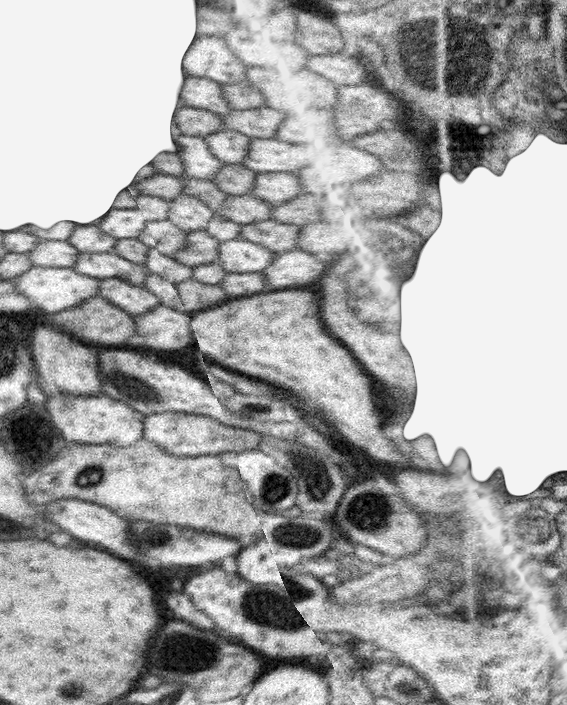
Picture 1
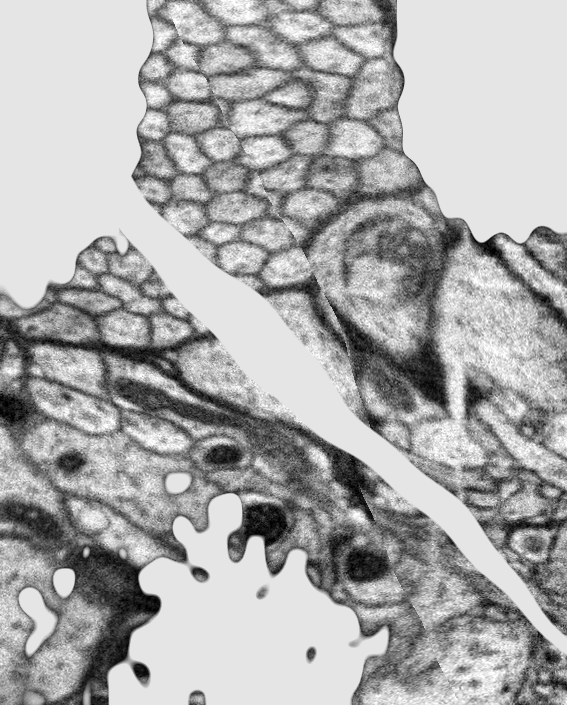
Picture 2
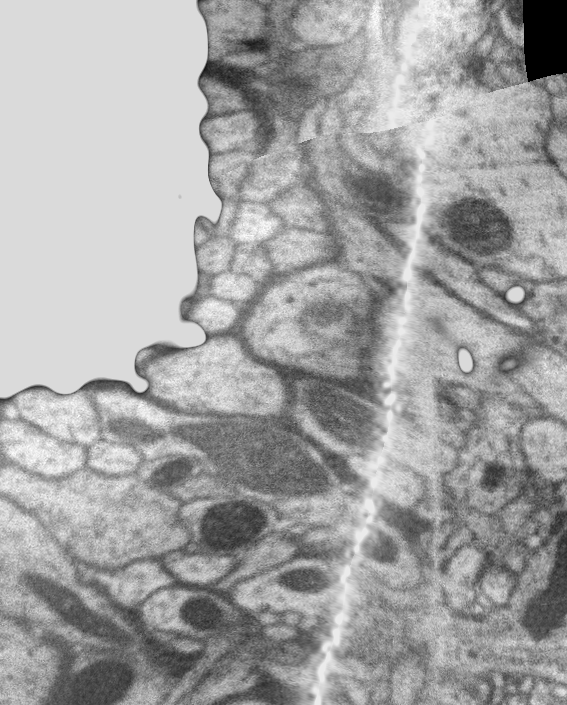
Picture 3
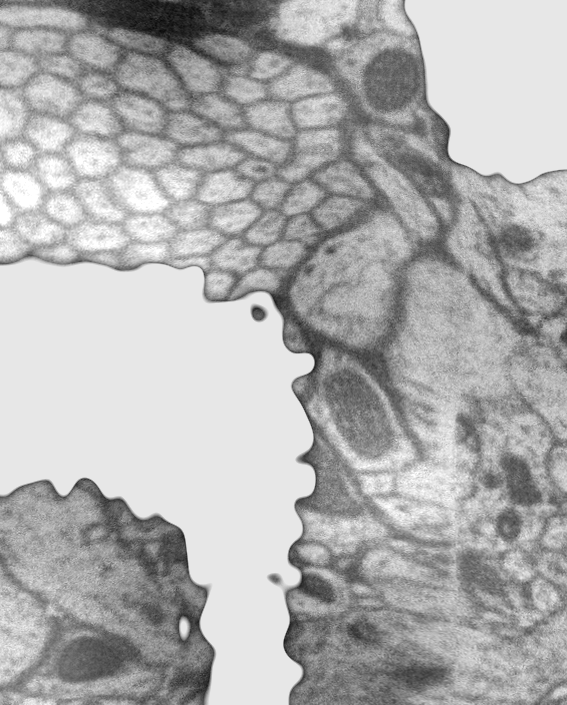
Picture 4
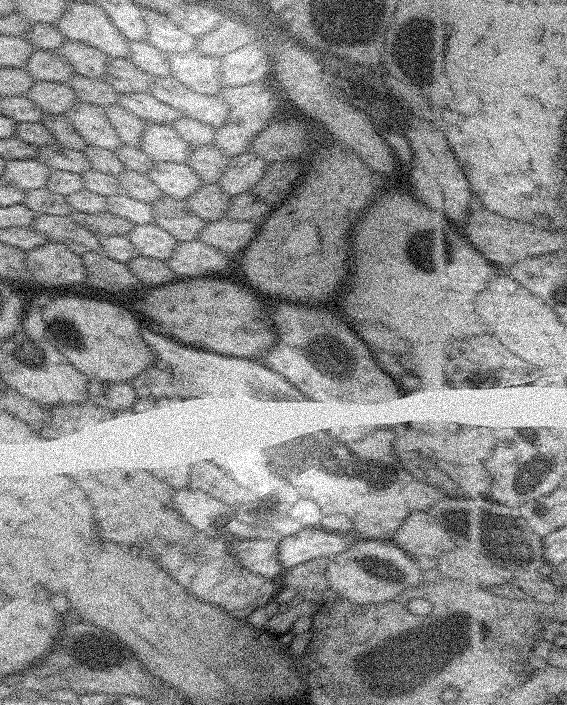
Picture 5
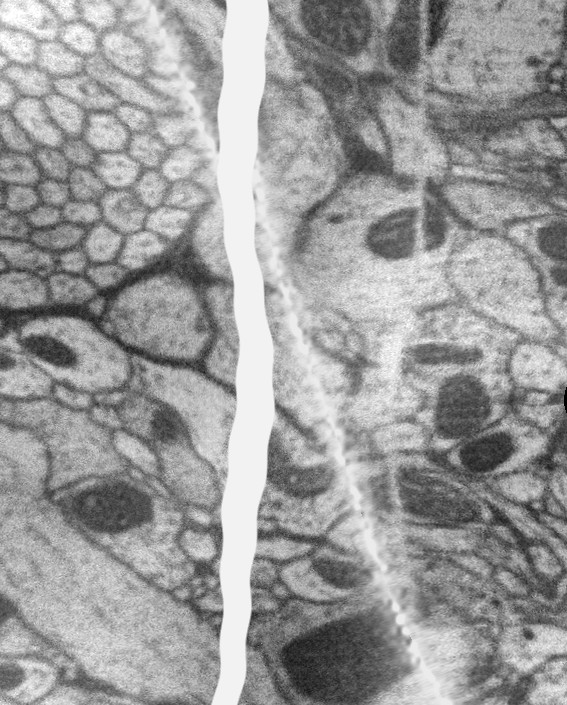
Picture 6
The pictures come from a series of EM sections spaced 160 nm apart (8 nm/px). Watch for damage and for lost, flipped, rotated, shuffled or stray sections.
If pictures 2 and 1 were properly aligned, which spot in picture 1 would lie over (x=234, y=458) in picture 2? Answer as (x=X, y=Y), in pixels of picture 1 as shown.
(x=235, y=417)

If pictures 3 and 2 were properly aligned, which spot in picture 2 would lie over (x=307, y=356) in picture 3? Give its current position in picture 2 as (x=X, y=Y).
(x=352, y=285)

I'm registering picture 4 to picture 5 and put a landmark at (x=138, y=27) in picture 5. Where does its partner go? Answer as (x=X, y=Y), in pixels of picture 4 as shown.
(x=178, y=70)

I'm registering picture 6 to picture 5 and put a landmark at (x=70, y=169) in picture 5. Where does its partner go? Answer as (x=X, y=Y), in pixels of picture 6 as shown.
(x=38, y=184)

